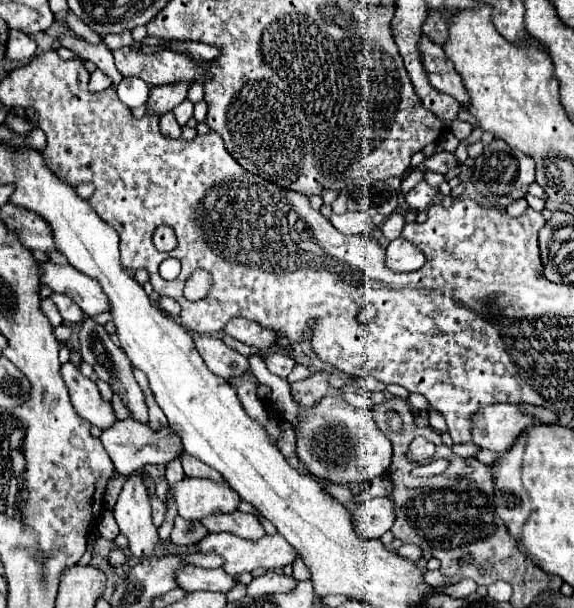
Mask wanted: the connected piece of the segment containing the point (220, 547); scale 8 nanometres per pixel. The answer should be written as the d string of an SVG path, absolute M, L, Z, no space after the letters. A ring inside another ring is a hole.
M209 533L205 539L201 539L195 545L195 549L197 549L197 553L217 553L219 557L223 557L225 559L223 569L231 577L237 577L245 571L253 571L257 567L263 567L263 569L285 567L285 565L293 563L293 559L297 557L297 551L281 535L271 535L271 537L265 535L265 537L261 537L261 541L249 541L249 539L231 535L231 533Z

